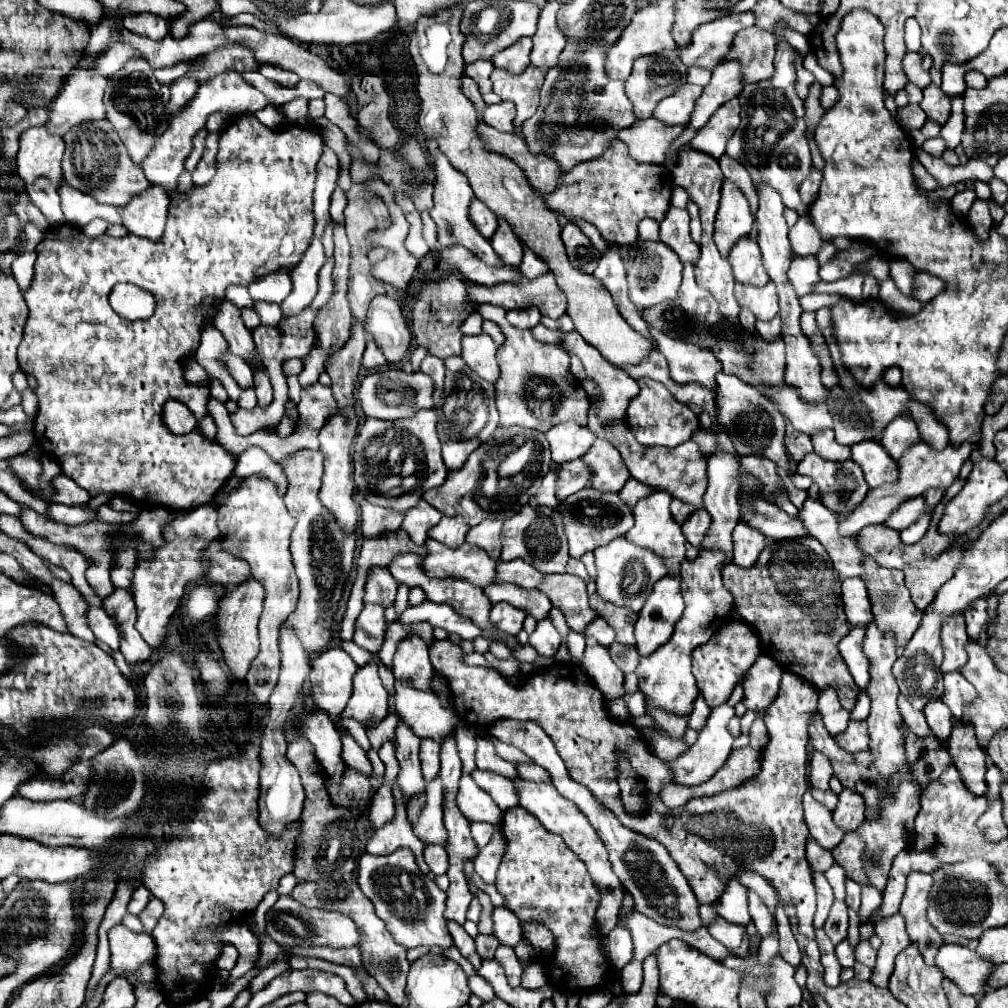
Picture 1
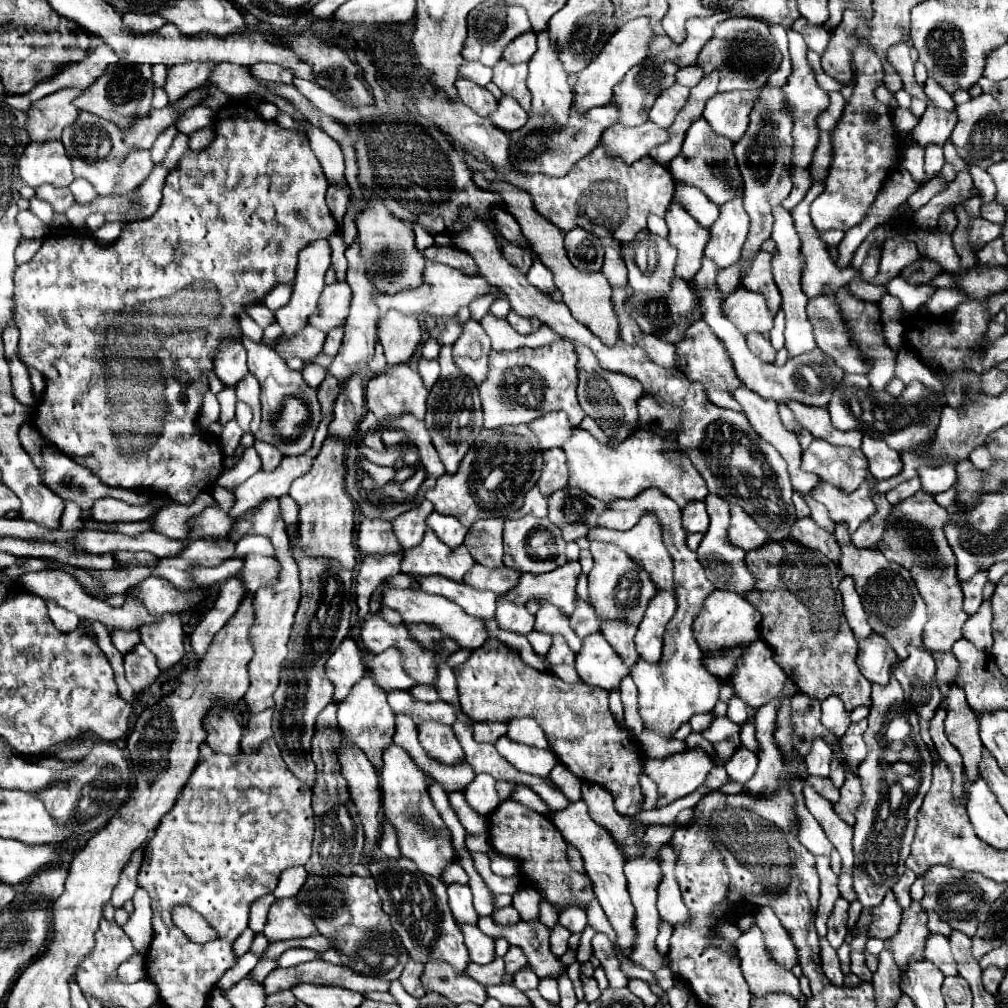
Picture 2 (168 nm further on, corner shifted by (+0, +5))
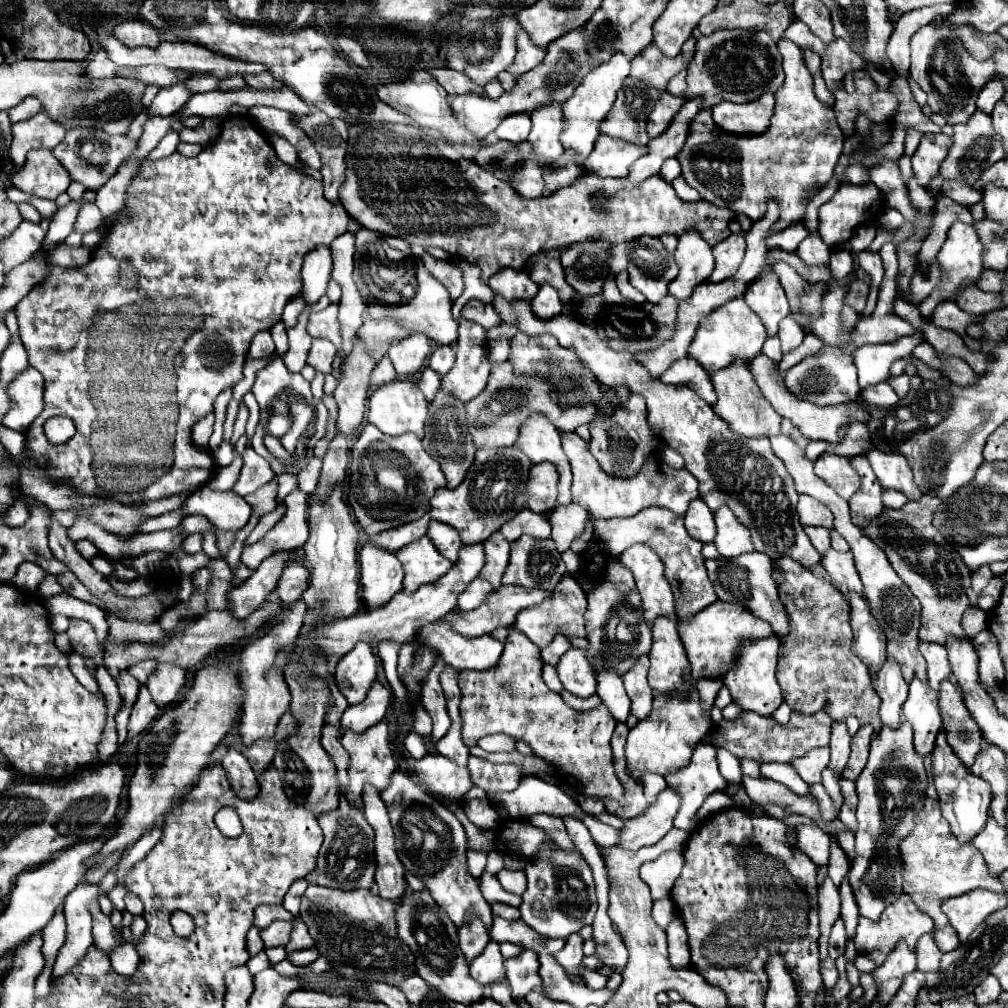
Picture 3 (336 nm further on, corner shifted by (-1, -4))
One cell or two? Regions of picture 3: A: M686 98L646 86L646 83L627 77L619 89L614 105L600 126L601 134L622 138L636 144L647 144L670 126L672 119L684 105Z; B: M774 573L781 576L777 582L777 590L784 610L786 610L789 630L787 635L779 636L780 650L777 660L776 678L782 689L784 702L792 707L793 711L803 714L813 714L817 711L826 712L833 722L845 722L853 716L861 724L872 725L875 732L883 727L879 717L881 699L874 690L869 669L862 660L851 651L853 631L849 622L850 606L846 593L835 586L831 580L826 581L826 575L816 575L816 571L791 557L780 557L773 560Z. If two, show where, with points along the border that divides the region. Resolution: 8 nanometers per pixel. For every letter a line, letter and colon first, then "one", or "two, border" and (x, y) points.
A: two, border (665, 92), (658, 98), (647, 115), (646, 132), (651, 137)
B: one

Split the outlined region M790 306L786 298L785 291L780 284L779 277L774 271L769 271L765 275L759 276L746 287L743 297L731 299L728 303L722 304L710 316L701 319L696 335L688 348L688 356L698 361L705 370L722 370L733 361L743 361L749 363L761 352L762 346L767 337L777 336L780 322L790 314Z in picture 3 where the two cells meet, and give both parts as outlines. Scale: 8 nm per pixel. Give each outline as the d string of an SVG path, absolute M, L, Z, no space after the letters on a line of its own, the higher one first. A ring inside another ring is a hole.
M774 271L759 276L746 287L743 298L766 328L768 336L777 336L780 322L791 315L788 299Z
M743 297L722 304L710 316L701 319L696 335L688 348L688 356L698 361L705 370L722 370L733 361L749 363L761 352L768 334L762 321L747 307Z

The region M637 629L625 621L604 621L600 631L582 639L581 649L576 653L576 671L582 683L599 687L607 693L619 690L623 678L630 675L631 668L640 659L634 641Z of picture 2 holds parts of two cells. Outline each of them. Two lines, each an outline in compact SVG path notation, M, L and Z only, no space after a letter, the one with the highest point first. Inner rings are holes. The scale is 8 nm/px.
M604 621L600 625L600 634L620 655L629 670L636 666L640 659L634 641L637 629L638 627L629 625L625 621Z
M600 631L582 639L581 649L576 653L576 671L582 683L599 687L607 693L619 690L623 678L630 675L627 665Z

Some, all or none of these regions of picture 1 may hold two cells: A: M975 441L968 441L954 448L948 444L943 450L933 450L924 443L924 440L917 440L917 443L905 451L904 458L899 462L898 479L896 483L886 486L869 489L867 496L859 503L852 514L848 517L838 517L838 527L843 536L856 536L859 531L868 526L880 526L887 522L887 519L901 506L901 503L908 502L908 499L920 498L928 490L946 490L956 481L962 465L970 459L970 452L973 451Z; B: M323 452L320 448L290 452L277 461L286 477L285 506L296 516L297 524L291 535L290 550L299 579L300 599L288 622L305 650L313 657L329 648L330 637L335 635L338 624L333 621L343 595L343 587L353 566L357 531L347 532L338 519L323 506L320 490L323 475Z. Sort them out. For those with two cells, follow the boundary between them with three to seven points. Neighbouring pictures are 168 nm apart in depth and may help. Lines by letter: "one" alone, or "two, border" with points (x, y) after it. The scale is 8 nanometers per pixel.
A: one
B: one

